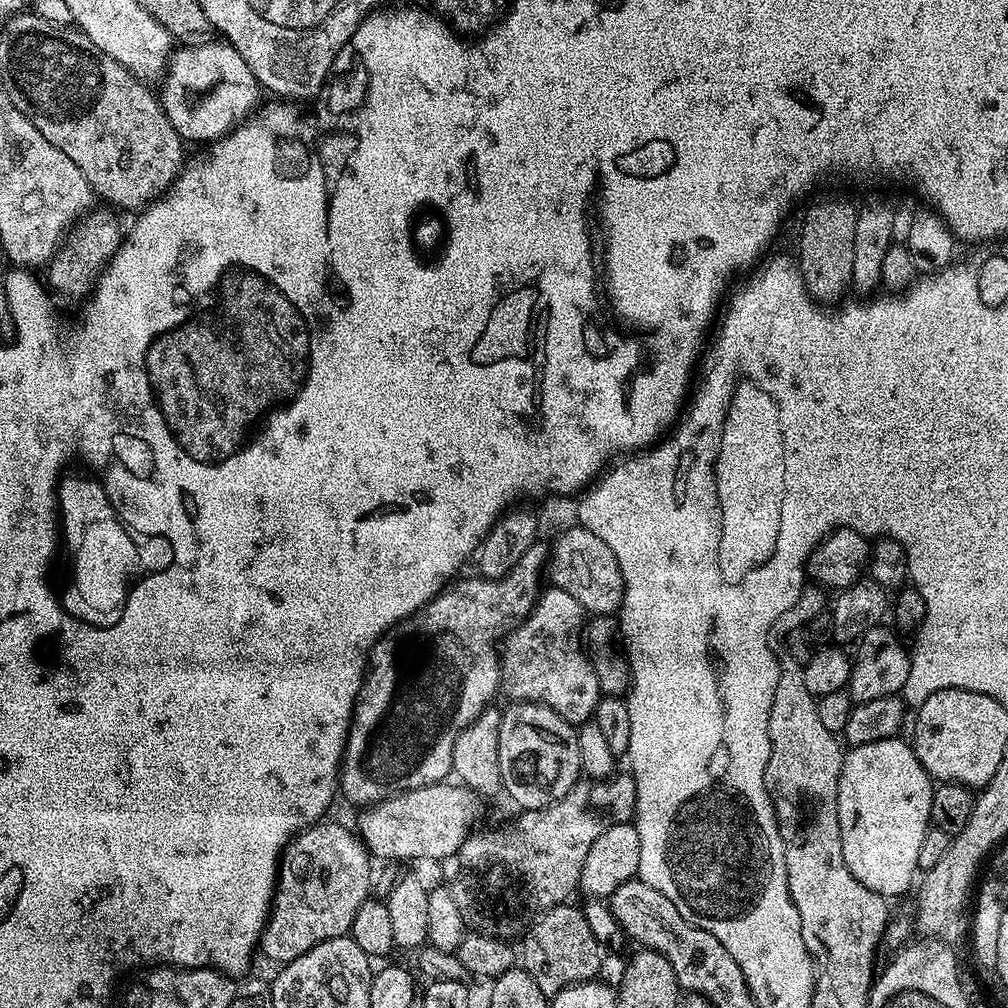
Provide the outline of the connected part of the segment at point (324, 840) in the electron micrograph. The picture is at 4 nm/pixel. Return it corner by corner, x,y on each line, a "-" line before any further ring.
317,822
296,833
281,855
280,871
276,873
276,893
272,895
272,911
268,913
258,945
259,951
264,951
265,958
273,960
276,966
286,965
294,958
306,954
306,950
318,946
318,942
349,935
354,914
358,914
358,906
369,899
373,861
368,849
351,827
348,829
340,824
324,823

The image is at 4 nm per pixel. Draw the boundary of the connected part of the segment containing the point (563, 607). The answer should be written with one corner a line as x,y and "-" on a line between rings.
555,586
548,588
537,597
532,611
505,637
501,645
500,688
513,701
546,704
572,725
579,726
587,723
595,715
597,702
602,695
597,676
582,645
586,614
581,604
570,594

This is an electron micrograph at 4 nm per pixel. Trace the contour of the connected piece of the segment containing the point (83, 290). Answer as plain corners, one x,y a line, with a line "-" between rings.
99,210
89,212
69,231
58,255
51,264
47,265
47,283
53,289
56,287
68,300
83,301
93,291
100,273
108,267
108,261
122,243
120,224
111,216
113,213
108,212
99,212

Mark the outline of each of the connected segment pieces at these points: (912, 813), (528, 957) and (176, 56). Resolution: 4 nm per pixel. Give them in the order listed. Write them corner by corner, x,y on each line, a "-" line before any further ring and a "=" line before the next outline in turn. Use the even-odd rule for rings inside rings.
904,738
882,742
857,744
843,753
838,778
838,826
842,840
842,858
862,886
874,890
879,896
900,896
912,884
912,872
918,869
918,849
930,827
932,815
932,790
934,781
928,771
918,762
911,743
=
565,902
541,912
528,925
522,936
524,945
518,948
519,963
549,998
571,984
597,979
601,975
600,967
604,964
605,945
594,938
583,911
579,907
571,908
570,905
=
192,42
173,51
168,71
162,77
164,89
158,92
166,118
170,118
170,126
174,126
185,142
221,140
252,116
261,103
260,83
254,78
250,66
246,66
242,54
227,42
204,43
208,42

